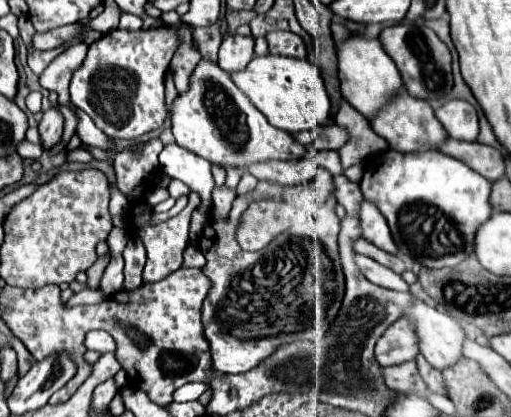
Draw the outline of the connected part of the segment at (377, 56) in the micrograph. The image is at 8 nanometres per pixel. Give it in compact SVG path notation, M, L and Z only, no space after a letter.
M349 36L347 40L337 42L335 48L339 58L339 82L341 82L343 98L367 120L371 120L379 112L379 108L403 86L397 66L383 50L383 44L379 42L379 38Z

